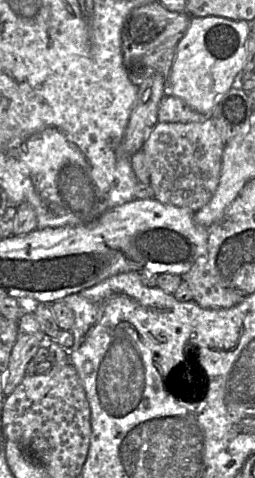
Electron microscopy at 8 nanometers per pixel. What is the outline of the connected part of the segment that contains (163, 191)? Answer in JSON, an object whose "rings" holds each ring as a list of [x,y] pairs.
{"rings":[[[210,119],[201,122],[157,122],[141,150],[149,170],[149,184],[157,201],[196,212],[215,193],[221,172],[225,143]]]}

